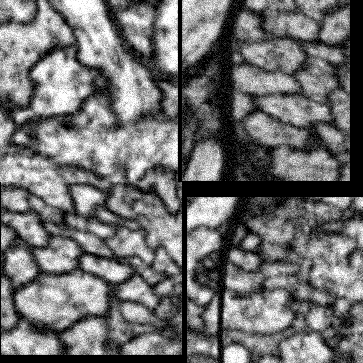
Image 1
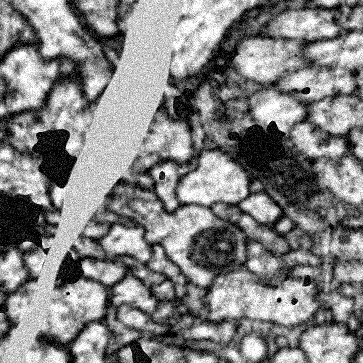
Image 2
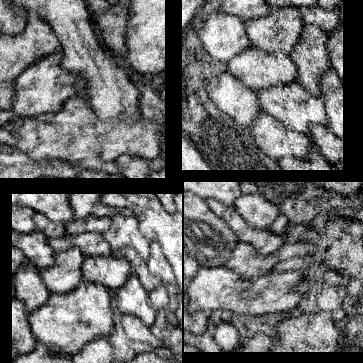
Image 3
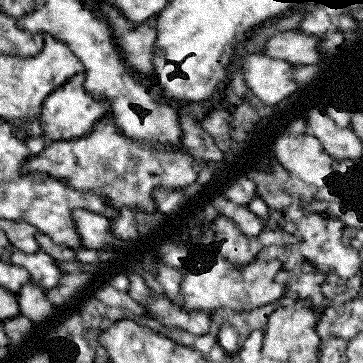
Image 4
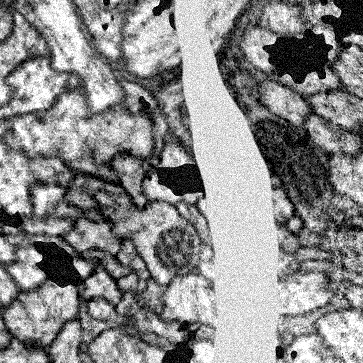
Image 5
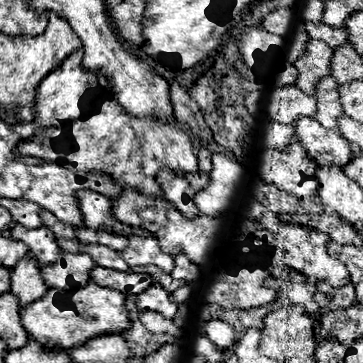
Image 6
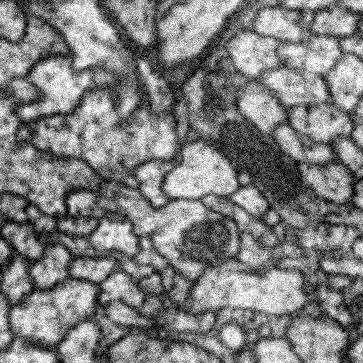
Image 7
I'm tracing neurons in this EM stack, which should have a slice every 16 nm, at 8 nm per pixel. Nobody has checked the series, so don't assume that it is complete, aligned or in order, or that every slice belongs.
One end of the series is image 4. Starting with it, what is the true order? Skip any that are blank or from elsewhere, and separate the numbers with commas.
4, 6, 3, 1, 5, 2, 7

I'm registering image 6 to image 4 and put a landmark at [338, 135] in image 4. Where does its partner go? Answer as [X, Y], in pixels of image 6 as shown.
[323, 138]

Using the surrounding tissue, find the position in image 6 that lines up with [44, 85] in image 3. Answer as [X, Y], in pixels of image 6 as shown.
[69, 88]

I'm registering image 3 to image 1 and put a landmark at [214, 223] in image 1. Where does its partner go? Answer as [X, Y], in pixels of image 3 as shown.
[200, 192]

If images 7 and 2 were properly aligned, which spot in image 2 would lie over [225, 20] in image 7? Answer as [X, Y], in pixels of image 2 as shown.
[226, 30]

